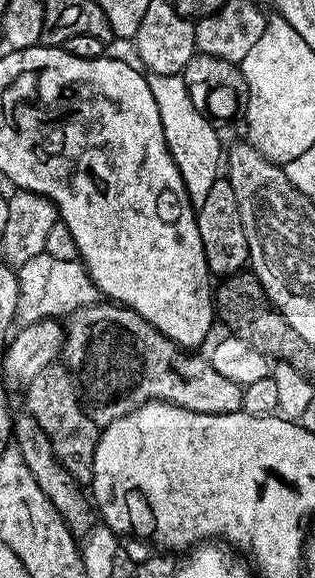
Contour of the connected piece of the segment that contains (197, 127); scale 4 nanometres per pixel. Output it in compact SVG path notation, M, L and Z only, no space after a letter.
M183 75L148 76L148 84L152 88L154 98L158 102L158 110L162 118L164 141L178 166L185 174L196 172L196 180L200 183L198 190L201 197L210 194L210 186L218 178L222 168L222 148L220 152L220 136L216 133L217 125L191 100Z

